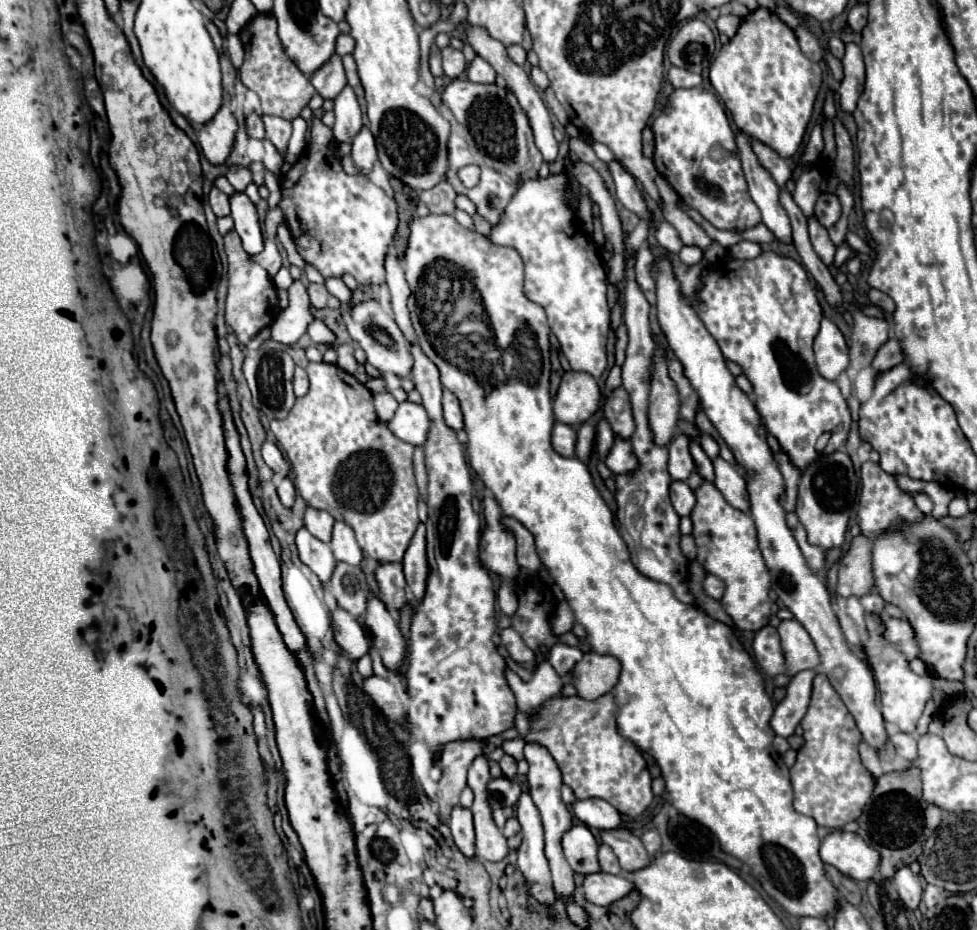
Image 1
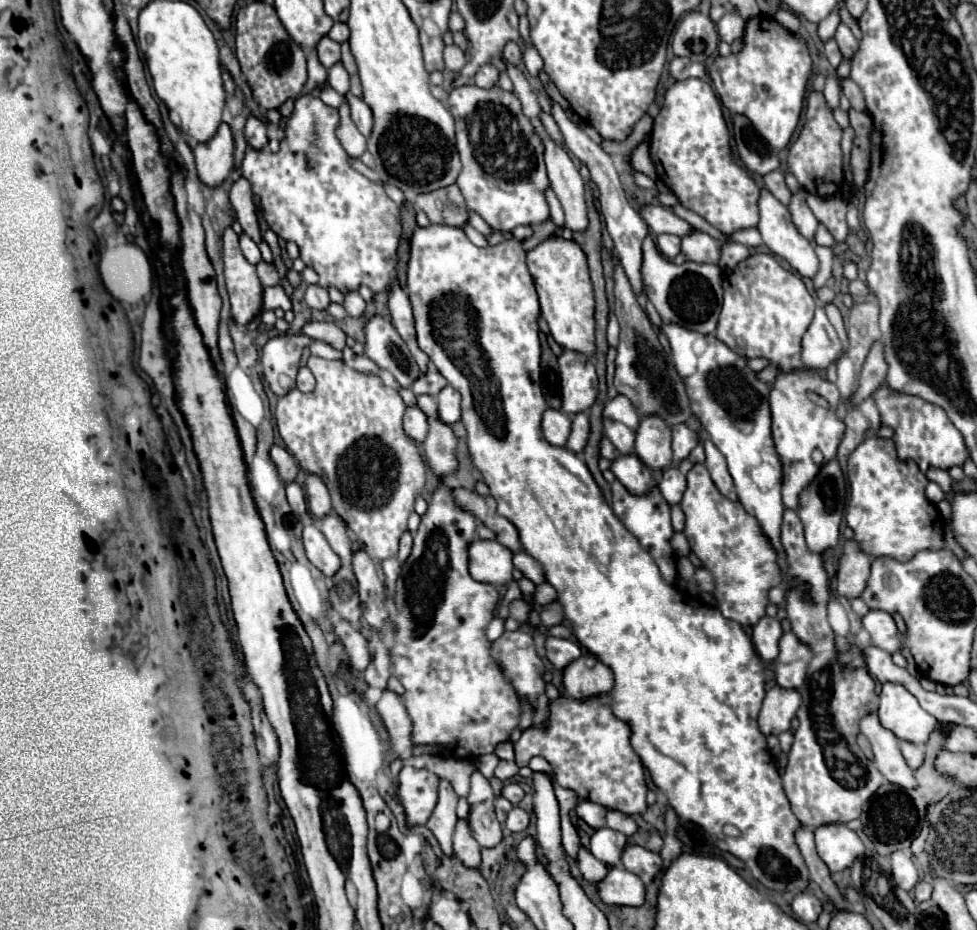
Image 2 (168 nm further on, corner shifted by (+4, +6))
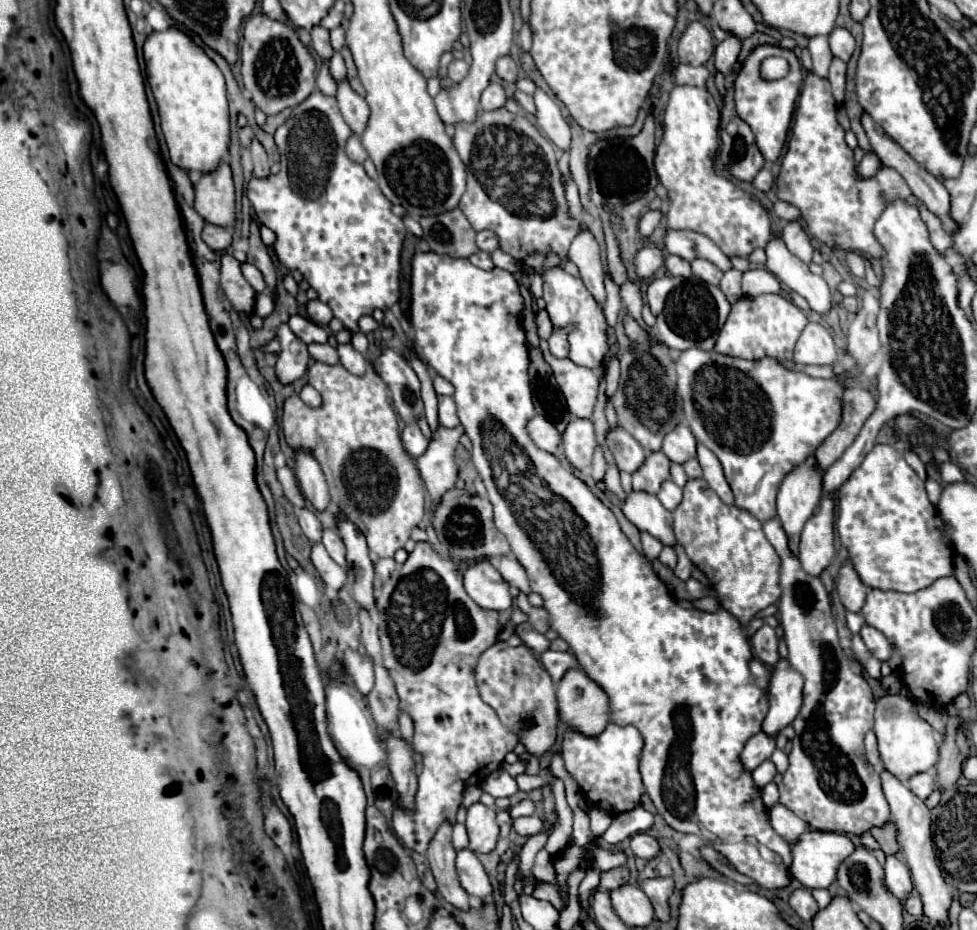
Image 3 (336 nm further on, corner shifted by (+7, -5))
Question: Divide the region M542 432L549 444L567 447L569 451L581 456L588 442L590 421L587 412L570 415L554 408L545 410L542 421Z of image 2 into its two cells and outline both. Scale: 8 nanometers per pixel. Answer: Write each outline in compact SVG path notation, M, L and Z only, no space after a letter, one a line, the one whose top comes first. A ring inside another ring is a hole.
M548 408L545 410L542 421L542 432L549 444L566 447L571 432L572 417L565 412Z
M581 412L572 416L572 426L569 439L567 440L566 447L569 451L576 452L581 456L583 449L588 442L590 434L590 421L587 412Z

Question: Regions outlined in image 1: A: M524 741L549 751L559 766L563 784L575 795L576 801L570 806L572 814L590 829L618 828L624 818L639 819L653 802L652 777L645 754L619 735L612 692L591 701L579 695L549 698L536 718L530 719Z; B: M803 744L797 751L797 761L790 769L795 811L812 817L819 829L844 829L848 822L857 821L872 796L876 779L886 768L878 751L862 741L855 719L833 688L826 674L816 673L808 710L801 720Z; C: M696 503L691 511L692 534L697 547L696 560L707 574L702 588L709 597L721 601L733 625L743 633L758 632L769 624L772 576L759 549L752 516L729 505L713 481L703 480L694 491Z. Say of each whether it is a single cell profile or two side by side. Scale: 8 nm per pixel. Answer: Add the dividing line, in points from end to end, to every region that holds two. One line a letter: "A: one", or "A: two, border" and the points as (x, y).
A: two, border (576, 800), (587, 798), (605, 799), (623, 818)
B: two, border (862, 741), (857, 747), (860, 760), (875, 779)
C: two, border (707, 573), (713, 573), (723, 583), (723, 593), (720, 600)

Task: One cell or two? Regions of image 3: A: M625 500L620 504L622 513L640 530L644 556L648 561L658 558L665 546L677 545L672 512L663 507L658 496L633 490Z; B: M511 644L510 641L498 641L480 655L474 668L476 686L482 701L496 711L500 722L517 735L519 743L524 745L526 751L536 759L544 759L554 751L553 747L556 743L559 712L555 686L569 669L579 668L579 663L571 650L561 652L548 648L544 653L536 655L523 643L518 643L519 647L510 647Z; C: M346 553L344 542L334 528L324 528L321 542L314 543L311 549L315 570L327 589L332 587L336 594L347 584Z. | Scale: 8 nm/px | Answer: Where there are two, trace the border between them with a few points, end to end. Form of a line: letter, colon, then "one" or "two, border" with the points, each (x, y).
A: two, border (641, 532), (643, 530), (649, 532), (665, 545)
B: two, border (538, 655), (538, 660), (545, 668), (548, 676), (556, 684)
C: two, border (321, 541), (327, 553), (344, 567)

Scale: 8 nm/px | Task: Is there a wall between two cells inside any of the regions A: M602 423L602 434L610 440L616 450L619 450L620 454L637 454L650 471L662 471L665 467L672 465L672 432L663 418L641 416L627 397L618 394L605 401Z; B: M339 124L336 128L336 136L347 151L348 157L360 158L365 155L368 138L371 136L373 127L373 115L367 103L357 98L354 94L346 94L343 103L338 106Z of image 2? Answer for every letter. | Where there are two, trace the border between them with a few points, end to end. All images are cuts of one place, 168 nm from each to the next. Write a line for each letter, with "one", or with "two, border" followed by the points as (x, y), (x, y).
A: two, border (641, 416), (635, 433), (634, 452)
B: two, border (344, 99), (349, 107), (351, 121), (356, 129), (367, 139)

